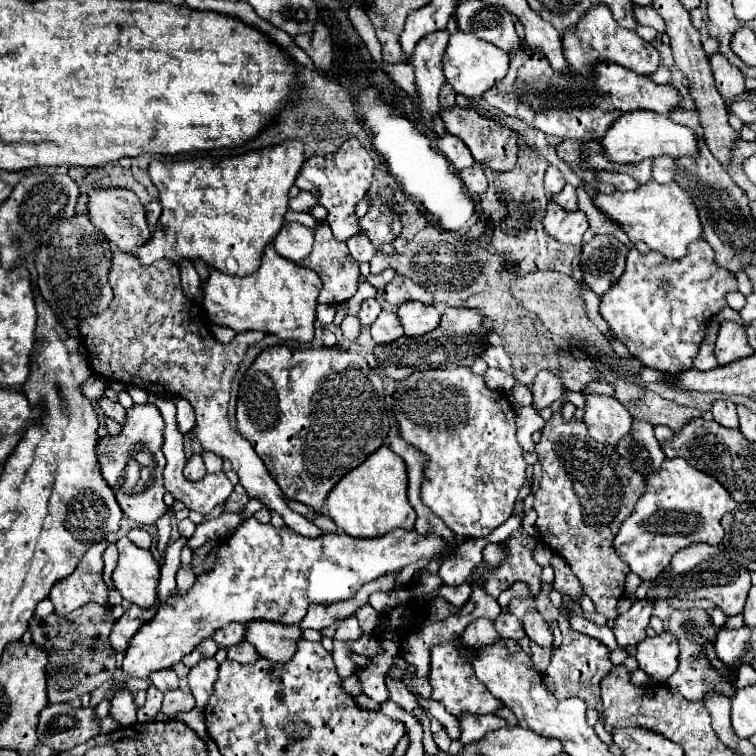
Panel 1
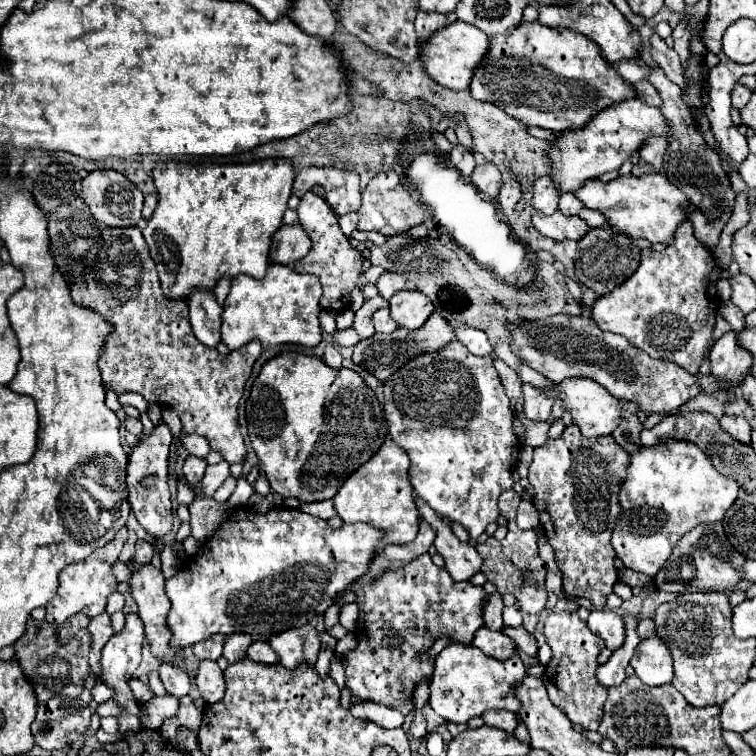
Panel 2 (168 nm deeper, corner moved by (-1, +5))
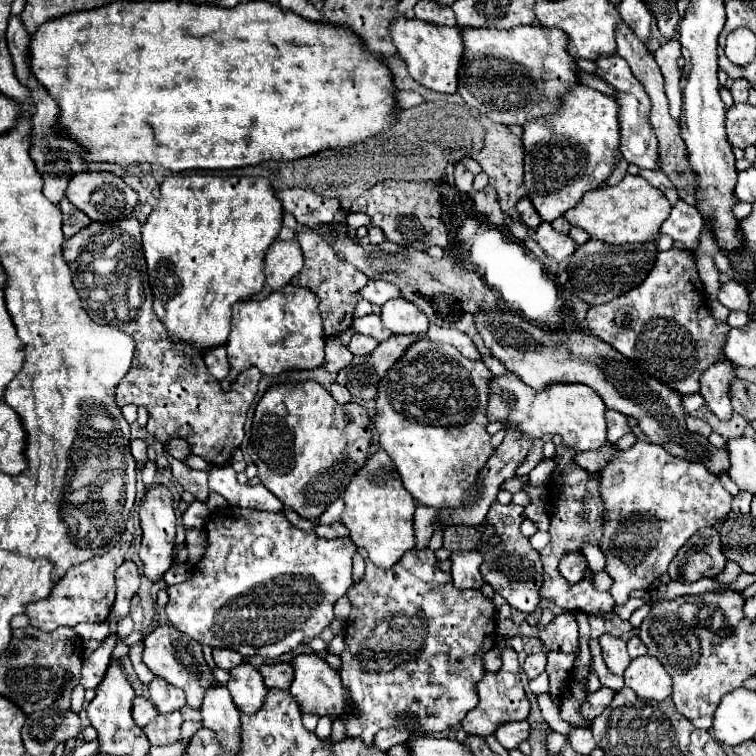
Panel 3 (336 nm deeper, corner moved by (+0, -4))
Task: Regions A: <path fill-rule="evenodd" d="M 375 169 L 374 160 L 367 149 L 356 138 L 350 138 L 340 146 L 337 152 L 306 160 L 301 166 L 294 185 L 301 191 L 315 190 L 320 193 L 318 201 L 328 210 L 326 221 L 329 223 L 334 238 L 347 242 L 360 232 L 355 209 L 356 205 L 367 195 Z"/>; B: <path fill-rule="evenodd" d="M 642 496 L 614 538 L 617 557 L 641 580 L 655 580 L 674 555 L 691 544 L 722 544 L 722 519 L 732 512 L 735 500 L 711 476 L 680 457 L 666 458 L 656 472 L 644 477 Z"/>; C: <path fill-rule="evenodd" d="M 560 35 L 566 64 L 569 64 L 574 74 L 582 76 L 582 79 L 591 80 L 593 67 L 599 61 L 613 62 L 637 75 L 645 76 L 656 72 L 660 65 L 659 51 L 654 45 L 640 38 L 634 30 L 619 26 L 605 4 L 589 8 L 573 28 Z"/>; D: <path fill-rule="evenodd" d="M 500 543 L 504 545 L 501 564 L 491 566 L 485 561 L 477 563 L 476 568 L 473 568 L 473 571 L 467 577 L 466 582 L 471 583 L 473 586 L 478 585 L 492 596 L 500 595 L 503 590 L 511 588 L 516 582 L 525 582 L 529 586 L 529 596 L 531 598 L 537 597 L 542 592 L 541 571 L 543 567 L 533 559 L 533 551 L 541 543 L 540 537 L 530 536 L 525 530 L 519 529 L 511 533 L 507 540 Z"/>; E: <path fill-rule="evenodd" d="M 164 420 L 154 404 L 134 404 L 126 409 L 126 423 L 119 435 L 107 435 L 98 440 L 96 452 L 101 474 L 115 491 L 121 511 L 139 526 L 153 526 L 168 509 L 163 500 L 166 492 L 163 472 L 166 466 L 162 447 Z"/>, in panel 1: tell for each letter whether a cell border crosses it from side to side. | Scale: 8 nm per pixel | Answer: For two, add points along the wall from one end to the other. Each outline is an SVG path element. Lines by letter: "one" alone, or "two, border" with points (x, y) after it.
A: one
B: one
C: one
D: one
E: one

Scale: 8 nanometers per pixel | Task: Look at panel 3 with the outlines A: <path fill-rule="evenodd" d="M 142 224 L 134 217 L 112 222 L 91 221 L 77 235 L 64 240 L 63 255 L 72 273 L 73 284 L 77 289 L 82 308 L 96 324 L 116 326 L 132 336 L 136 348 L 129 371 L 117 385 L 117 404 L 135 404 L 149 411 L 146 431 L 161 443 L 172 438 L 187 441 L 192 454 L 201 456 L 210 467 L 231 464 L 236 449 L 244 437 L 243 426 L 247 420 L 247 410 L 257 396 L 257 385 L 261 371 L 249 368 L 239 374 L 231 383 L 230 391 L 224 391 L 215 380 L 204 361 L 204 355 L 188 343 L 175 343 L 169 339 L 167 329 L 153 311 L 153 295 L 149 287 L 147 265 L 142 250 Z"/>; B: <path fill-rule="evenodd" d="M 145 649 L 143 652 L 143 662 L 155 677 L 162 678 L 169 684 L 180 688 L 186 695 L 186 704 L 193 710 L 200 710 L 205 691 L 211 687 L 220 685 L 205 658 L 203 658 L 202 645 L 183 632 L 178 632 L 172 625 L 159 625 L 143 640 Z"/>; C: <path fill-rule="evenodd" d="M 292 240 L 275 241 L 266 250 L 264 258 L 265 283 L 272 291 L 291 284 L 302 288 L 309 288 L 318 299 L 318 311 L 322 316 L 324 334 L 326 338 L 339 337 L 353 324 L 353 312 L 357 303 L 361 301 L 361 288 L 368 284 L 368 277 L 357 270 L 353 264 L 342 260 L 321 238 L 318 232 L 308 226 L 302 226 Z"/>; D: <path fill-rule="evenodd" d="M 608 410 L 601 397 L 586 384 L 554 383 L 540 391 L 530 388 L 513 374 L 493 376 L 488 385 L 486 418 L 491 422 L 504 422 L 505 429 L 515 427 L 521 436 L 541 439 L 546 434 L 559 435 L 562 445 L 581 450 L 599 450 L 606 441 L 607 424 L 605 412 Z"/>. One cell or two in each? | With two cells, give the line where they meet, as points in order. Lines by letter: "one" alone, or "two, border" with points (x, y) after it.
A: one
B: one
C: two, border (296, 238), (302, 254), (303, 264), (290, 280), (290, 283)
D: one

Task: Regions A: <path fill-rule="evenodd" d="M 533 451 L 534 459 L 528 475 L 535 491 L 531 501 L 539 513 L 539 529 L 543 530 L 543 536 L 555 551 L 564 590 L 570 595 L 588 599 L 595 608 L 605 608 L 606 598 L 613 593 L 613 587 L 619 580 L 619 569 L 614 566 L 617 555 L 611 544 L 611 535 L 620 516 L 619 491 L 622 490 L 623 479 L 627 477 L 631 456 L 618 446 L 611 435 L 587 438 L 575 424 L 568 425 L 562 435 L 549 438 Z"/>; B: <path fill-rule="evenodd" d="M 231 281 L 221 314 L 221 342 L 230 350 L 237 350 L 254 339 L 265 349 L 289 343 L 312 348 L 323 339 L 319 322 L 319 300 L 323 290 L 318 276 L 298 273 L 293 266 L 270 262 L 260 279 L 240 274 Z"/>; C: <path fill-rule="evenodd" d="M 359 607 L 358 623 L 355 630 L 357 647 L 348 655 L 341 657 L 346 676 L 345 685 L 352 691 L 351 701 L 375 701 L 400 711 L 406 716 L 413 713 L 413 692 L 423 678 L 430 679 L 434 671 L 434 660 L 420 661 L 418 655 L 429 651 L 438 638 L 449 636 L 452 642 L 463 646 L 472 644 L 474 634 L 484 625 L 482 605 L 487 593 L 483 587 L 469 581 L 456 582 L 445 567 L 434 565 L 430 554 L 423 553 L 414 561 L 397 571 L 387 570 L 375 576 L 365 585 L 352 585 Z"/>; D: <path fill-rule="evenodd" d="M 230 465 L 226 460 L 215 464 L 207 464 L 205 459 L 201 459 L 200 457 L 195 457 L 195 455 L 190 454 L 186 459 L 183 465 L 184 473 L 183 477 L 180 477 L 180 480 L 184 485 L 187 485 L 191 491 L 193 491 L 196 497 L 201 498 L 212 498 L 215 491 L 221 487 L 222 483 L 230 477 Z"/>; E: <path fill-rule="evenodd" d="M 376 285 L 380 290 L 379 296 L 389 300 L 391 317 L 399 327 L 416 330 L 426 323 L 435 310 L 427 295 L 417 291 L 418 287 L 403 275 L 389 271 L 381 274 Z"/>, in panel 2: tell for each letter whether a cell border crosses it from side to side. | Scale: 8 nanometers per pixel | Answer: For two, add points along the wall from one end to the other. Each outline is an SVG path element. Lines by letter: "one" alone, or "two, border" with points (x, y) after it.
A: one
B: one
C: one
D: two, border (207, 464), (201, 478), (196, 483), (190, 483), (183, 477)
E: two, border (416, 291), (398, 290), (388, 299)

